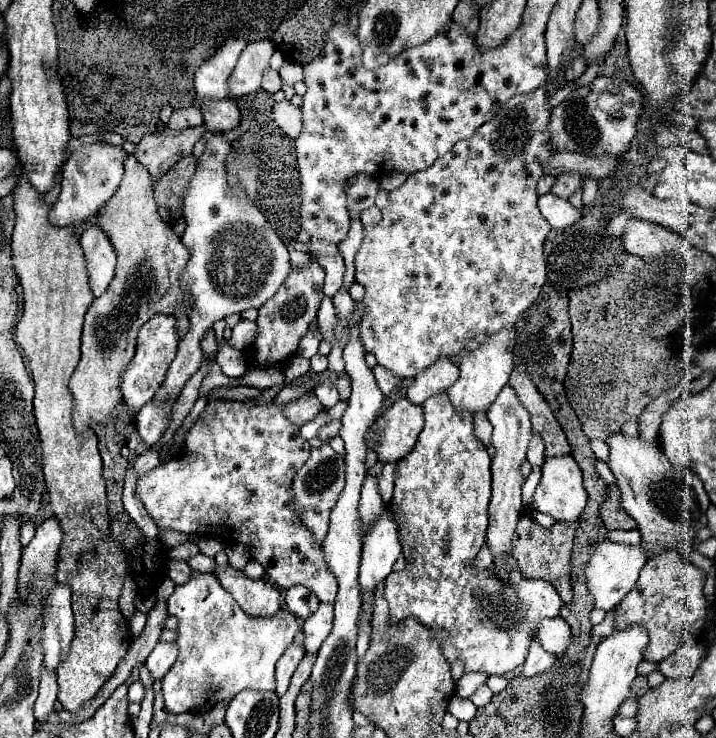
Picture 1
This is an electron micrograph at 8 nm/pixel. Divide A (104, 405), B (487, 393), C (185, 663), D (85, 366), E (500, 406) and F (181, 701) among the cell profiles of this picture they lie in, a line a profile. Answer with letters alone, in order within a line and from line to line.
A D
B
C F
E

